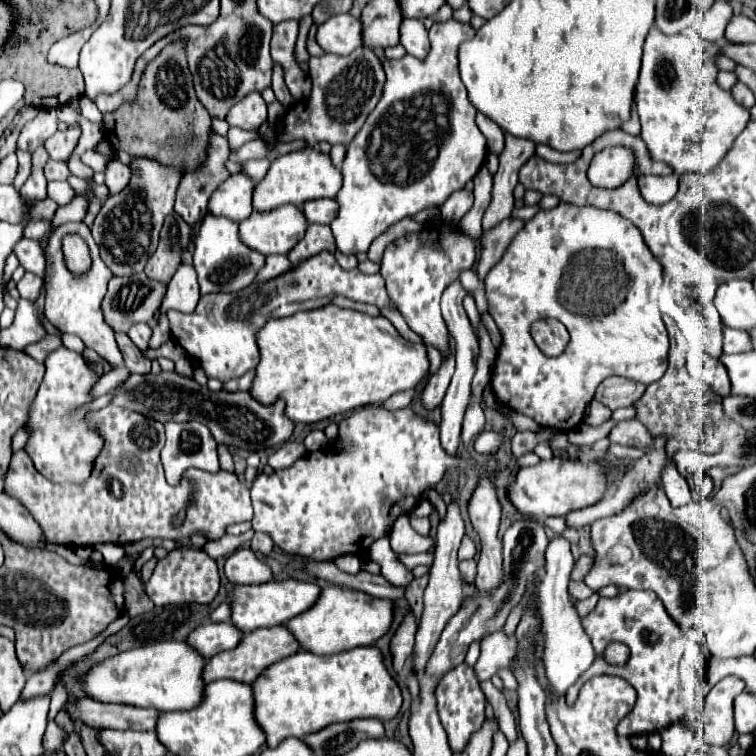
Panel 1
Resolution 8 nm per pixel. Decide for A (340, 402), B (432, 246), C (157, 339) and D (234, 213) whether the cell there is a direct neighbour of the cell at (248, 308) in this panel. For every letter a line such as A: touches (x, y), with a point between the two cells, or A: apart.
A: touches (280, 318)
B: touches (386, 288)
C: touches (169, 325)
D: apart

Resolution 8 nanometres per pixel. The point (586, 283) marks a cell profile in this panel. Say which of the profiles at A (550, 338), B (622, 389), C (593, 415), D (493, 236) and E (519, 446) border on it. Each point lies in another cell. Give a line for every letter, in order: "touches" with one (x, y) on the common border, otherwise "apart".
A: touches (535, 341)
B: touches (621, 376)
C: touches (585, 410)
D: touches (504, 252)
E: touches (549, 428)

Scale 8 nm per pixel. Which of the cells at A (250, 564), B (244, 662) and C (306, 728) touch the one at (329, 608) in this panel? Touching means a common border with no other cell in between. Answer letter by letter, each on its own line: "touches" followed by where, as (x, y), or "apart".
A: apart
B: touches (294, 635)
C: touches (335, 653)

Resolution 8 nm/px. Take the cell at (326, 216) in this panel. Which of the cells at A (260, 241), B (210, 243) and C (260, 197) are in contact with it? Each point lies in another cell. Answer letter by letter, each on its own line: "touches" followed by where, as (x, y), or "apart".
A: touches (305, 215)
B: apart
C: touches (318, 198)

